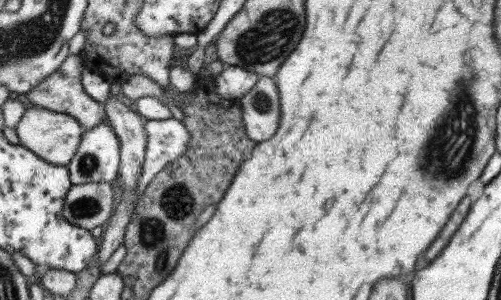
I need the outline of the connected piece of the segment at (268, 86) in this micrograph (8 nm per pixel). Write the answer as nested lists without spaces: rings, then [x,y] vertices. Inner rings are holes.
[[[260,76],[258,82],[237,103],[246,136],[256,143],[272,138],[280,120],[275,81],[270,77]]]

